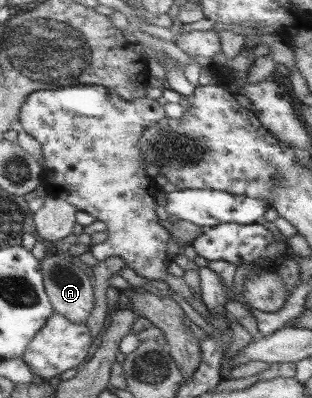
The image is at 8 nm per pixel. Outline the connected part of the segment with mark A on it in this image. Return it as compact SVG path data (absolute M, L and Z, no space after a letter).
M57 250L40 258L38 263L53 313L60 314L74 323L85 322L91 308L94 307L94 288L89 276L83 273L82 261L76 261L67 252Z

